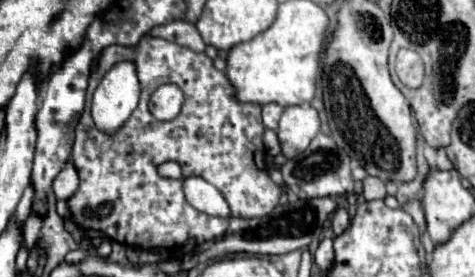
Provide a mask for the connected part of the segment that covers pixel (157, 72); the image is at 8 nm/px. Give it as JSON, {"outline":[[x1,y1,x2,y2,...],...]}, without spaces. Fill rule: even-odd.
{"outline":[[144,35,136,49,122,45,110,45,104,49,98,69,90,75,86,107,74,133,72,161,78,171,80,185,68,199,68,209,70,219,80,231,98,229,112,241,140,249,174,249,188,237,194,237,196,243,204,243,224,235,228,219,196,211,184,197,182,179,170,179,158,173,158,165,166,161,178,161,184,179,202,177,212,183,228,201,232,217,264,217,278,205,280,187,270,179,266,169,260,105,234,101,230,81,222,71,214,69,212,59,206,53,196,53,178,43],[122,59,132,59,136,63,142,95,130,119,116,133,104,133,90,121,90,99,102,75],[168,83,182,89,184,107,176,119,158,121,148,111,148,101,156,87],[102,201,110,201,114,205,108,219,90,219,84,215,86,207,98,207]]}

